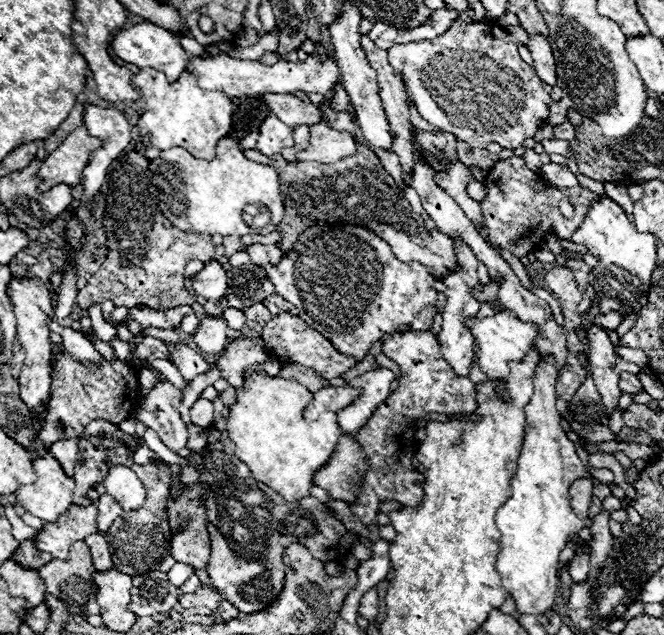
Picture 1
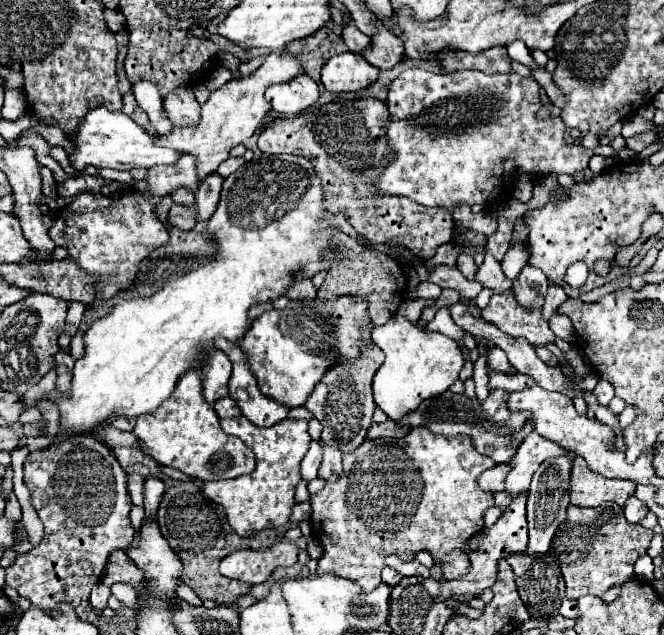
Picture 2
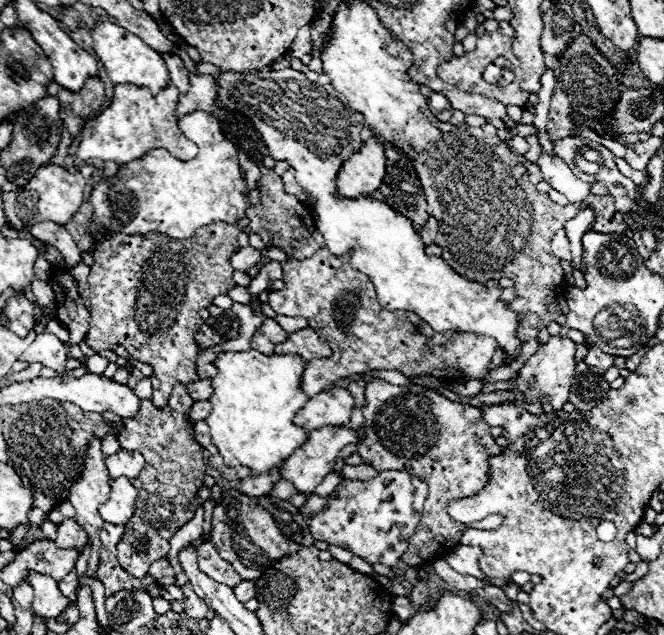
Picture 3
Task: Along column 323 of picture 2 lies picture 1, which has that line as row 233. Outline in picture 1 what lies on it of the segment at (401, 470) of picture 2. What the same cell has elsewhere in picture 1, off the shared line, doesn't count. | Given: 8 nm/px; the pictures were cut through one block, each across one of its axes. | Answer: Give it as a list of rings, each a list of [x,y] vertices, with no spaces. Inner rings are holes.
[[[516,156],[496,162],[494,168],[484,178],[484,186],[486,186],[486,198],[480,202],[480,206],[482,206],[482,212],[484,212],[484,222],[490,230],[488,242],[510,250],[516,258],[526,256],[536,244],[542,242],[542,238],[548,232],[554,232],[560,240],[564,240],[564,238],[570,240],[572,234],[580,228],[582,220],[586,218],[588,204],[592,200],[598,200],[598,196],[594,192],[590,192],[582,186],[562,188],[562,190],[548,186],[542,180],[542,176],[528,170],[524,160],[516,158]],[[564,196],[570,198],[570,202],[576,208],[576,214],[574,214],[572,220],[568,220],[560,214],[558,202]]]

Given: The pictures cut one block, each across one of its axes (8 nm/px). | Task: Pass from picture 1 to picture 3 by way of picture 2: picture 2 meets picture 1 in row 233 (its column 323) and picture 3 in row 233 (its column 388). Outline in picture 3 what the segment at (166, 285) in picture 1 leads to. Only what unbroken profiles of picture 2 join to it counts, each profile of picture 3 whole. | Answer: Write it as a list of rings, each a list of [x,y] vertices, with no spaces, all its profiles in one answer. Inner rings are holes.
[[[212,222],[212,226],[200,228],[192,240],[172,240],[166,234],[150,232],[146,236],[126,236],[112,234],[110,240],[100,242],[92,256],[94,264],[90,266],[90,328],[86,334],[86,344],[100,352],[110,350],[122,344],[130,358],[146,362],[152,366],[152,376],[156,376],[152,404],[156,408],[168,406],[168,398],[176,384],[194,382],[196,376],[196,356],[198,346],[194,342],[194,334],[200,330],[204,320],[198,316],[198,310],[210,306],[212,300],[220,294],[226,294],[236,286],[232,280],[232,264],[230,258],[238,250],[238,234],[242,228],[238,224]]]

